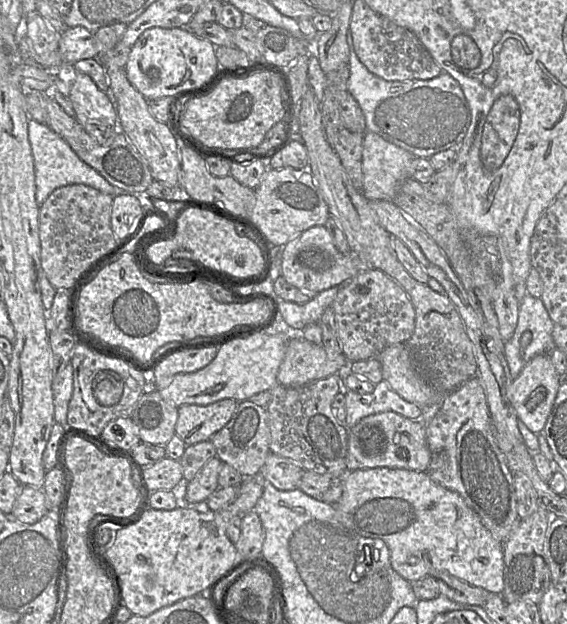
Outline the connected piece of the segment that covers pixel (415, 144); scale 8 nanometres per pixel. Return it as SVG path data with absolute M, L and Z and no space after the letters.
M351 47L349 58L350 74L347 91L362 109L367 131L377 133L385 140L405 149L414 157L430 158L448 149L456 150L463 142L471 124L471 110L460 84L448 73L442 72L432 79L389 81L371 73L358 59Z

